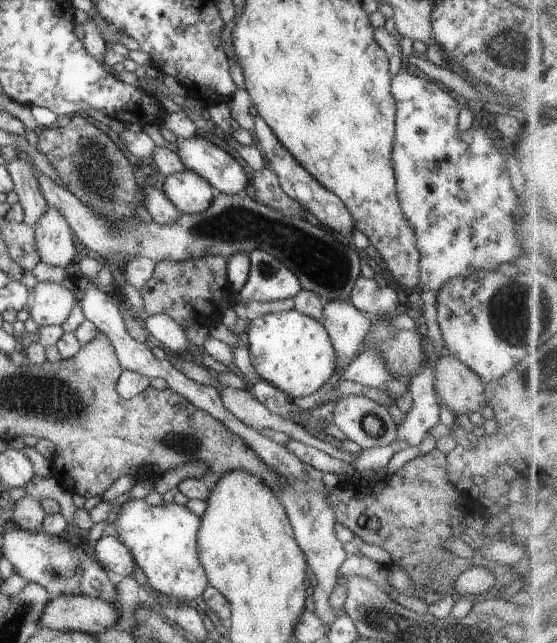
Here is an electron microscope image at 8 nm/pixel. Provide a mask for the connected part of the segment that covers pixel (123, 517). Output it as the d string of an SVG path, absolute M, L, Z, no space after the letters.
M144 499L126 501L114 521L115 530L135 563L145 572L154 590L190 602L200 596L209 585L198 556L197 532L201 520L186 505L164 503L149 505Z

